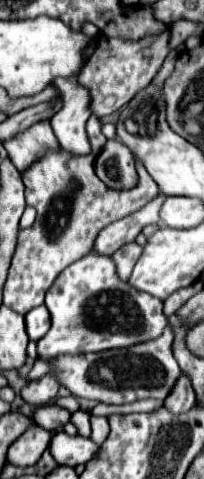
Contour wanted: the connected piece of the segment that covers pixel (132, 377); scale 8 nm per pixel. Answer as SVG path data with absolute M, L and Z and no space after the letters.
M168 324L160 338L138 342L128 348L114 348L108 352L56 358L56 362L40 362L38 358L32 370L28 372L26 380L36 380L48 374L48 370L60 370L60 378L64 378L64 386L74 396L80 398L88 398L104 404L130 404L144 398L164 400L172 392L172 386L176 386L178 378L182 376L182 370L172 354L172 342L174 342L174 330Z

